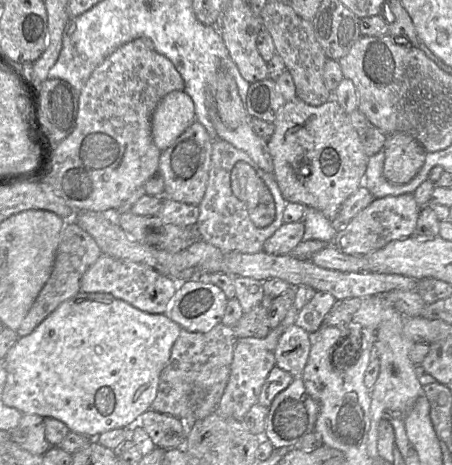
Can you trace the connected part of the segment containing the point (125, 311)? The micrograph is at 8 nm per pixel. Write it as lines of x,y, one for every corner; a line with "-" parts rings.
83,292
63,301
53,310
30,334
19,337
8,350
4,360
7,371
6,382
2,391
2,401
8,407
14,407
23,414
37,414
42,417
52,417
65,423
70,431
81,433
96,439
103,432
131,427
138,423
138,416
150,409
157,392
160,373
167,364
173,344
178,338
182,327
165,313
149,313
142,311
125,300
108,292

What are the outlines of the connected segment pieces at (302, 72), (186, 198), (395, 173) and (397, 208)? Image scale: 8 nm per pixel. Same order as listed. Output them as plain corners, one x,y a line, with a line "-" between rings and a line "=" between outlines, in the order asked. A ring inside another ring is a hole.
267,1
260,13
263,28
266,29
274,42
276,54
284,61
294,81
296,96
312,106
320,106
333,97
333,93
324,82
324,65
327,57
318,43
312,21
298,16
289,3
=
195,120
166,150
159,159
159,171
165,183
164,196
172,200
197,205
201,203
209,180
213,140
206,128
=
403,132
386,136
383,174
393,185
410,182
422,168
426,151
411,135
=
413,194
375,198
348,224
338,229
328,245
347,255
368,255
392,241
403,240
414,235
420,210

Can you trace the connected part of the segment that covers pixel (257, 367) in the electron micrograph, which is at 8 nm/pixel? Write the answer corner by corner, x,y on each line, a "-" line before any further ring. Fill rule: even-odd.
292,306
285,319
275,329
270,330
264,338
243,337
236,340
229,380
215,410
219,415
243,420
249,409
258,403
262,386
271,369
276,366
275,349
279,337
287,327
295,324
298,312

